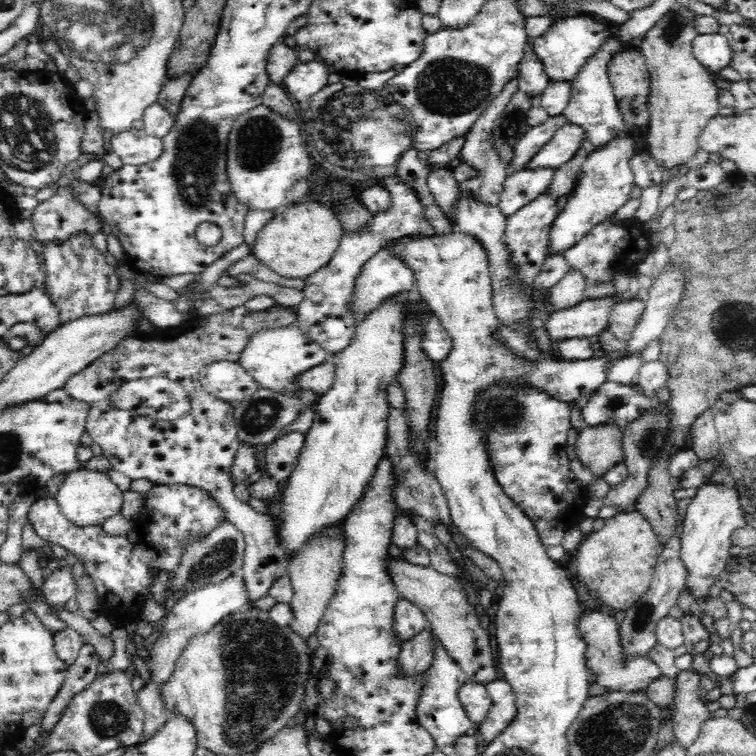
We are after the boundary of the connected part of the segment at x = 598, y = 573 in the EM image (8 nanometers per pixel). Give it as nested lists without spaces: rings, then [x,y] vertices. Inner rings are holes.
[[[635,509],[617,513],[604,521],[602,529],[586,535],[578,545],[573,559],[578,571],[573,575],[597,600],[614,611],[625,611],[650,589],[662,548],[650,522],[640,512]]]

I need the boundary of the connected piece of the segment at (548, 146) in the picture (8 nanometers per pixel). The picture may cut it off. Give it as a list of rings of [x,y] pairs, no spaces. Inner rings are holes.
[[[568,123],[558,128],[551,139],[542,145],[525,168],[554,168],[568,162],[582,146],[588,146],[587,133],[581,126]]]

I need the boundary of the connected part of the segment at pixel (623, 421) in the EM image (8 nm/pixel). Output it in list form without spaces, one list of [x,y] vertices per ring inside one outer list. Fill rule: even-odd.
[[[608,380],[581,408],[582,418],[588,426],[612,423],[622,432],[631,420],[639,419],[646,411],[655,411],[655,402],[651,402],[636,386]]]

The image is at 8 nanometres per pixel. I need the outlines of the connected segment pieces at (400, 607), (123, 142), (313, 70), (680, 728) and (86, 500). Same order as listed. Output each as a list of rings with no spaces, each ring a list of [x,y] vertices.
[[[400,597],[394,606],[394,631],[402,645],[428,626],[426,615],[409,600]]]
[[[130,129],[111,136],[112,151],[124,165],[140,167],[156,160],[163,151],[162,139],[146,134],[144,129]]]
[[[314,60],[294,65],[286,74],[282,86],[296,106],[305,112],[310,107],[312,97],[328,84],[331,67],[322,60]]]
[[[682,670],[675,679],[676,692],[674,705],[676,710],[673,714],[673,740],[676,741],[678,746],[687,749],[688,746],[698,738],[698,734],[702,729],[702,724],[704,724],[706,720],[709,720],[711,716],[710,711],[698,696],[700,688],[700,677],[698,677],[698,673],[693,672],[692,670]]]
[[[78,469],[70,472],[63,481],[58,493],[55,494],[55,501],[71,524],[82,527],[102,525],[108,518],[121,514],[124,503],[122,492],[107,473]]]

